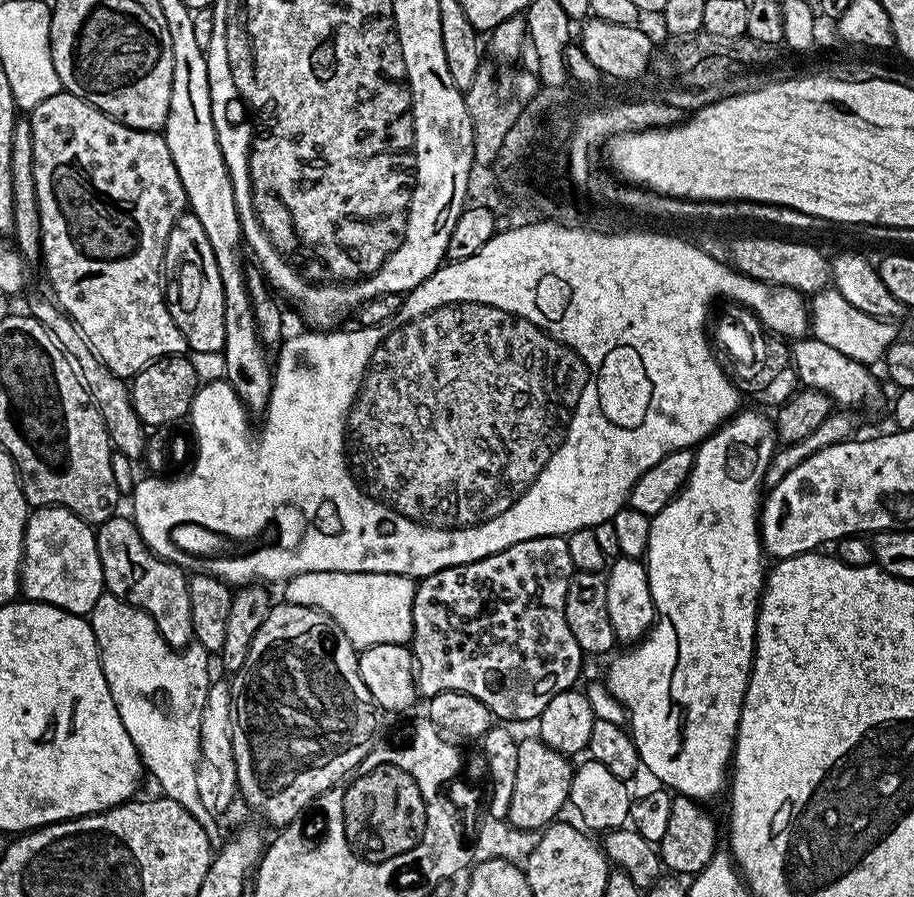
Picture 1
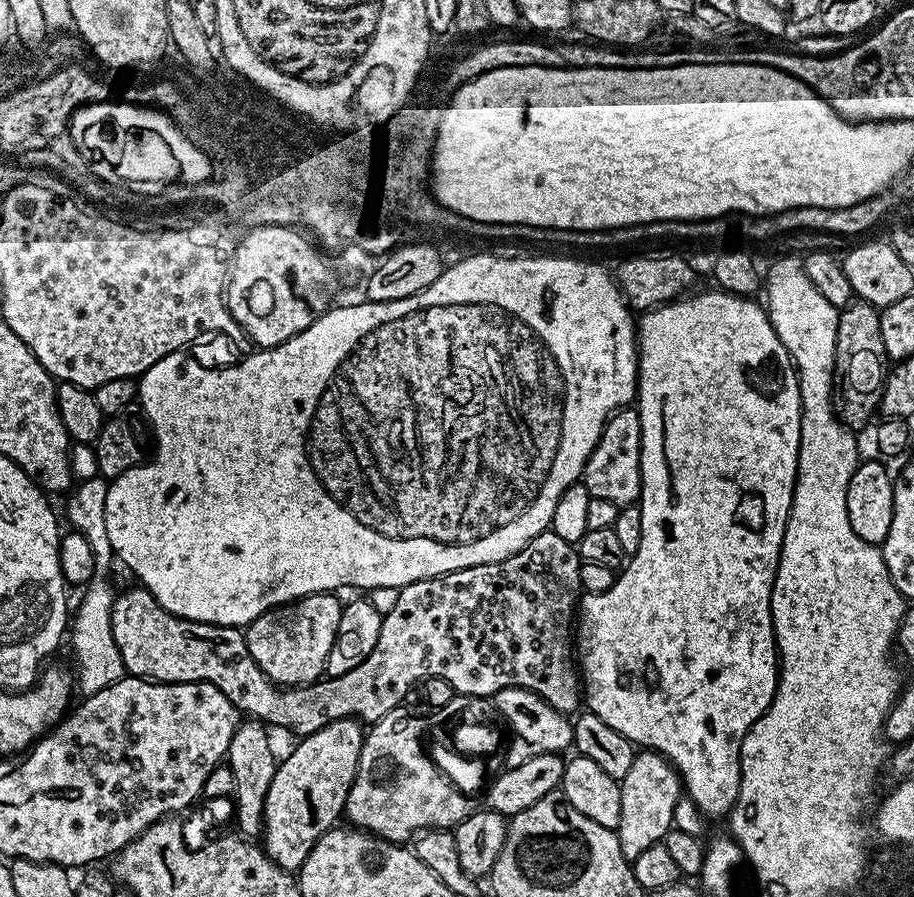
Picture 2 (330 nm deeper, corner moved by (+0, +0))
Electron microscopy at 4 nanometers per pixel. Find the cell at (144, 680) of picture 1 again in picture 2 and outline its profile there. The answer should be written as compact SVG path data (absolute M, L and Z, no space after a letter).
M97 476L92 479L81 481L68 495L67 495L67 502L66 502L66 516L71 523L70 526L75 530L81 533L86 540L88 540L91 550L93 552L93 576L89 578L88 582L86 583L86 587L83 589L84 596L81 595L79 597L79 604L74 611L74 615L71 617L70 620L70 640L72 636L72 652L74 655L76 655L76 672L74 668L74 676L75 679L78 681L78 688L81 693L83 693L84 696L93 696L94 694L98 694L98 690L102 690L106 686L110 686L114 682L118 682L121 680L123 676L125 676L124 671L124 663L122 662L122 654L118 654L118 642L114 642L114 630L112 629L112 601L114 599L114 591L112 592L112 588L114 589L113 581L110 579L110 572L108 576L108 567L111 566L111 564L114 564L114 553L112 551L112 547L110 546L110 538L107 533L106 529L106 516L105 516L105 506L106 506L106 494L108 493L108 485L109 481L105 477Z

